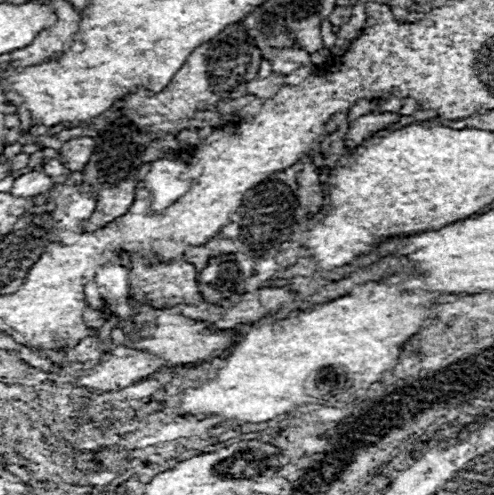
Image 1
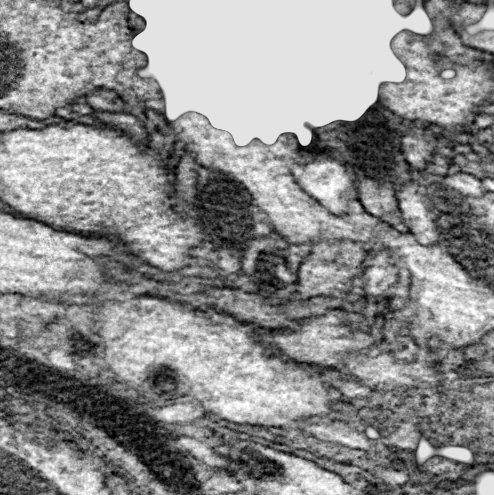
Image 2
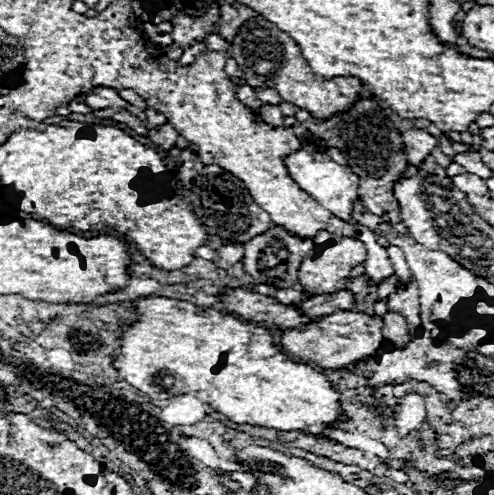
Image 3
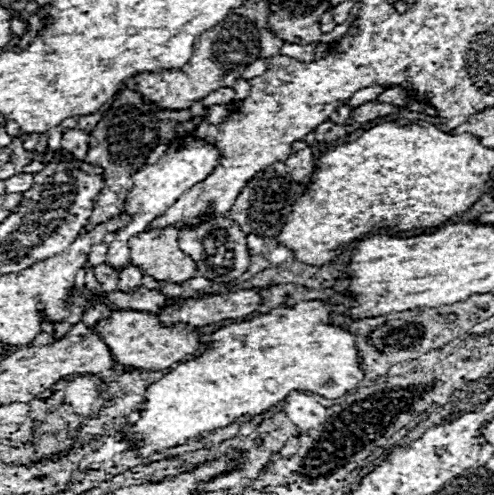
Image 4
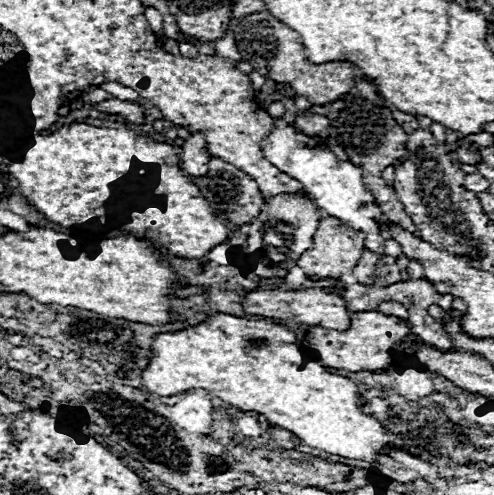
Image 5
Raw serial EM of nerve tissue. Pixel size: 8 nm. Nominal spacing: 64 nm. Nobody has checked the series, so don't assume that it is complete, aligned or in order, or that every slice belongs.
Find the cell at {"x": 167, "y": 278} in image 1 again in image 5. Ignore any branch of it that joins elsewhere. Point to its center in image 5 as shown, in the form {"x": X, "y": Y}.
{"x": 335, "y": 249}

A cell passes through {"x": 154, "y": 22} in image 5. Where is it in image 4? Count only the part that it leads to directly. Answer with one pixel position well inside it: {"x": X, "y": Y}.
{"x": 342, "y": 13}

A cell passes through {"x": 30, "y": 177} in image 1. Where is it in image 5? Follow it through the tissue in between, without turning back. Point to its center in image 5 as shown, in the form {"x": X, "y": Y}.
{"x": 475, "y": 183}

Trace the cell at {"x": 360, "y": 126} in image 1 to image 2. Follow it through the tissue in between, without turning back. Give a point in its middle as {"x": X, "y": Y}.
{"x": 125, "y": 121}

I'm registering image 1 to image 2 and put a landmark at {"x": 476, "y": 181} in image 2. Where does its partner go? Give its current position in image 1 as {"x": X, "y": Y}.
{"x": 17, "y": 181}

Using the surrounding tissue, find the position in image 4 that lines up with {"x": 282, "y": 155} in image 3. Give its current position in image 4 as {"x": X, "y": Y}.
{"x": 211, "y": 155}

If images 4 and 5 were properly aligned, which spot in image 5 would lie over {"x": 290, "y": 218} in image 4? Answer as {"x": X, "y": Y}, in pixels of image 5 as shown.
{"x": 203, "y": 218}

